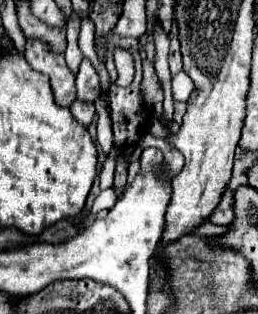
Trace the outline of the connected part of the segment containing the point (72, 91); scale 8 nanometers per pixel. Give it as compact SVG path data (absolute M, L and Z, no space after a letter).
M28 39L26 45L26 61L34 71L50 77L50 85L56 97L56 103L62 107L70 107L76 99L76 75L68 69L64 55L50 53L48 47L38 39Z

